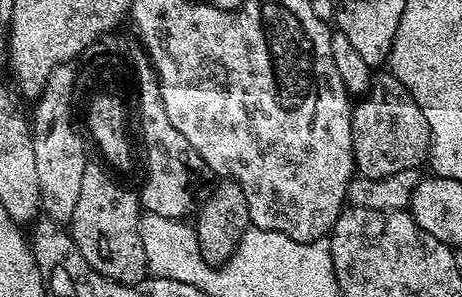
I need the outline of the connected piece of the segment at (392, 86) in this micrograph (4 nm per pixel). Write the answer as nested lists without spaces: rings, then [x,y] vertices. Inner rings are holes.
[[[390,71],[380,72],[383,73],[372,79],[371,88],[351,110],[355,171],[365,178],[389,178],[389,174],[400,170],[419,168],[431,151],[431,127],[425,122],[421,106],[413,102],[409,90]]]

